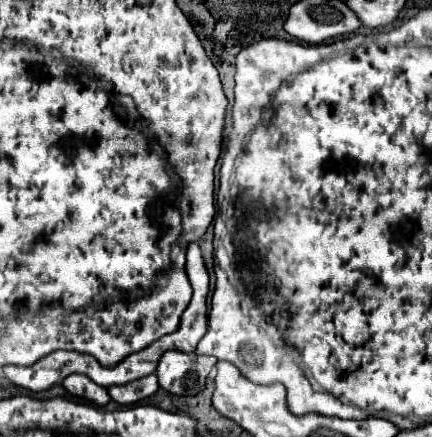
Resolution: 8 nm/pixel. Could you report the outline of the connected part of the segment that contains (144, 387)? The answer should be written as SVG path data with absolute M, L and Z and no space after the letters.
M150 374L140 380L134 380L126 386L110 386L108 394L112 396L114 402L118 402L122 406L130 406L130 404L136 404L136 402L152 396L156 390L158 390L158 380L154 374Z

